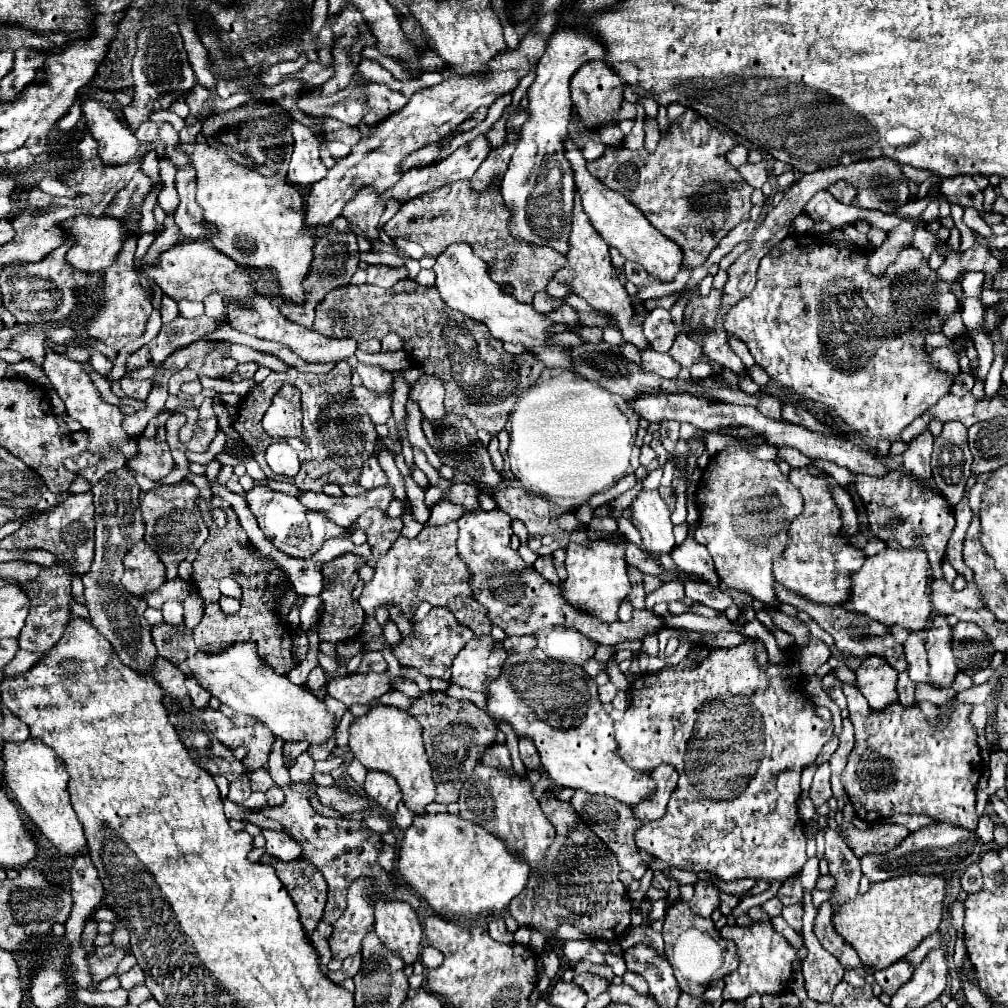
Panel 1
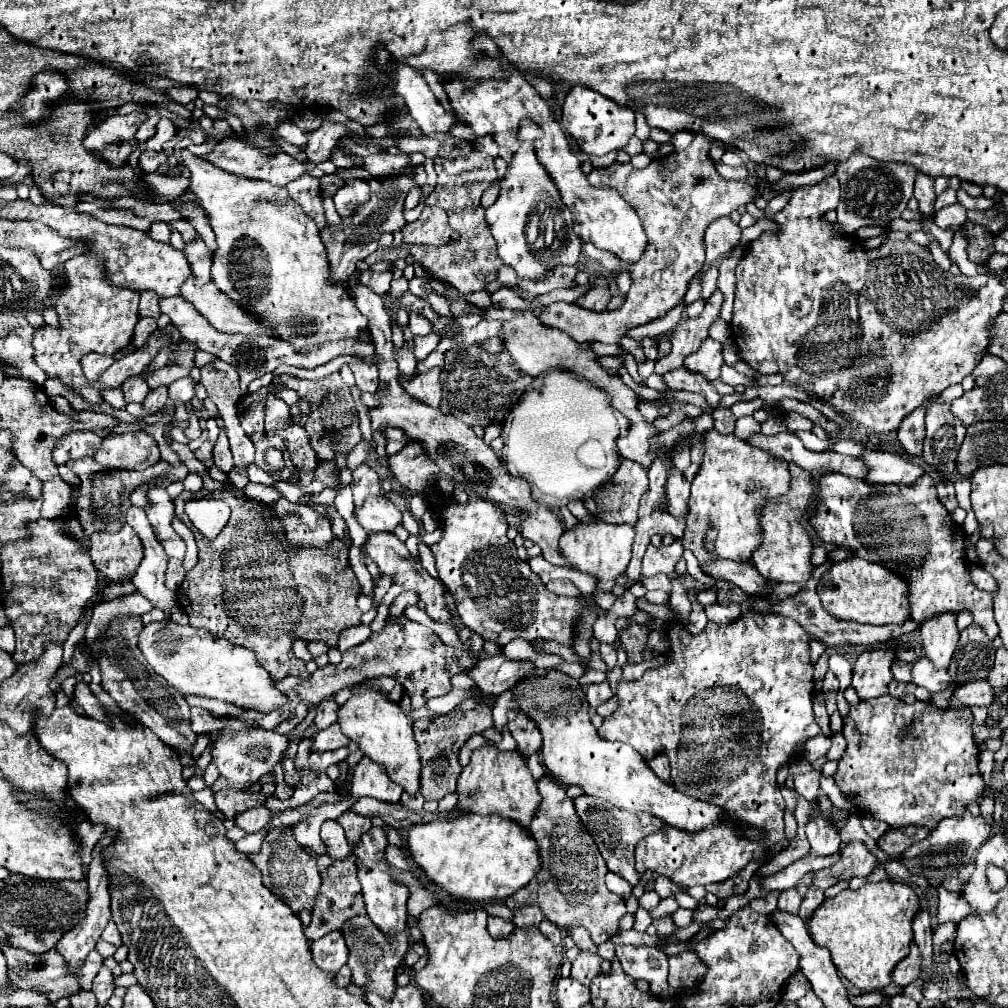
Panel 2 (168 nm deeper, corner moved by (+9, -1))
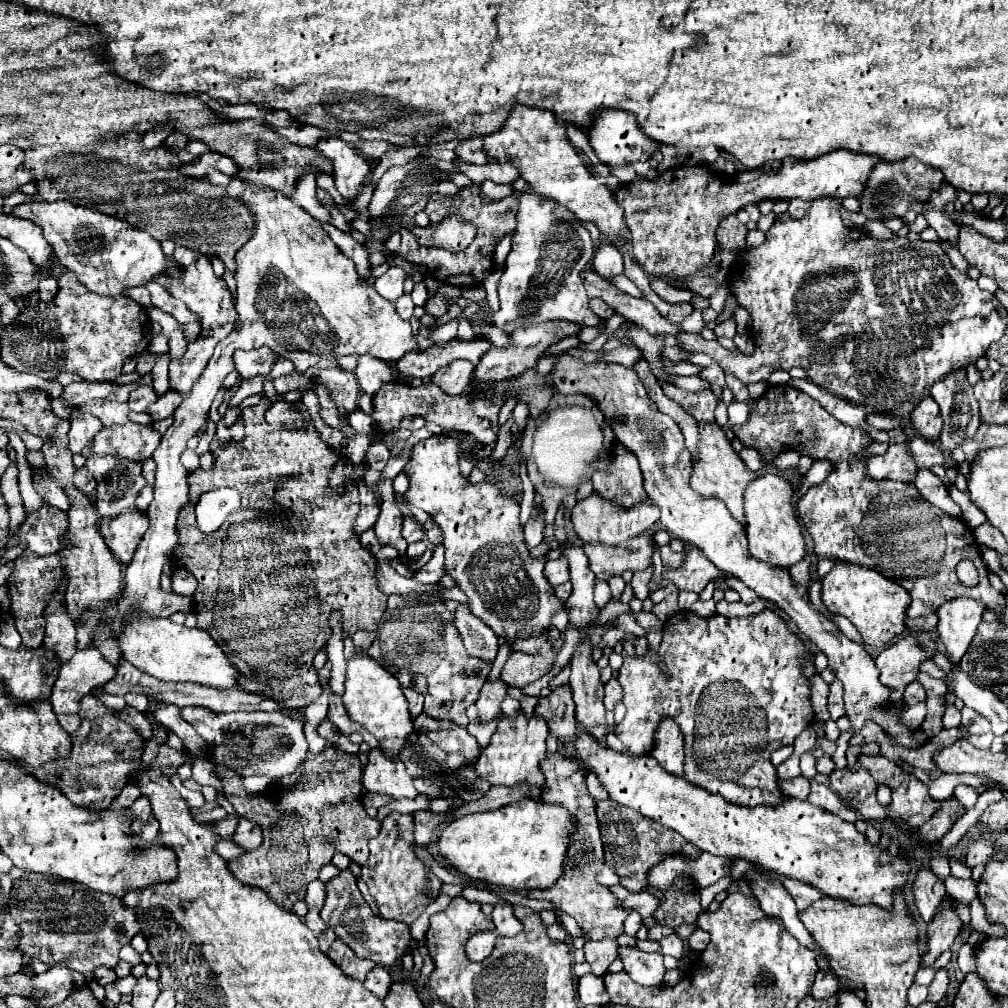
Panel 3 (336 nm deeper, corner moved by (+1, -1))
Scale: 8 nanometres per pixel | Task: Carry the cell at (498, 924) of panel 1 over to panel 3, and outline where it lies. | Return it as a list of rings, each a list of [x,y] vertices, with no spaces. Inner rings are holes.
[[[496,905],[494,911],[492,911],[492,921],[496,925],[498,935],[514,937],[522,931],[522,921],[516,919],[514,911],[508,905]]]

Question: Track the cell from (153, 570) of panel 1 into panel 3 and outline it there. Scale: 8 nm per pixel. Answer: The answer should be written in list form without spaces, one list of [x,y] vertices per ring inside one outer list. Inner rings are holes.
[[[126,509],[118,517],[100,519],[100,533],[112,551],[112,555],[126,567],[142,541],[142,535],[148,531],[146,515],[138,509]]]

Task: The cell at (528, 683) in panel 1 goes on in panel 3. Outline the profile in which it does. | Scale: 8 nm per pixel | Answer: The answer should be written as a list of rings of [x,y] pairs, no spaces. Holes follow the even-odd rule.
[[[578,729],[578,735],[574,737],[574,759],[598,777],[598,781],[608,791],[612,801],[620,805],[628,805],[640,811],[644,817],[650,817],[662,823],[664,827],[678,831],[686,841],[694,843],[702,851],[710,851],[712,855],[748,859],[760,865],[764,871],[772,871],[788,879],[810,883],[828,897],[848,899],[858,905],[876,903],[884,909],[892,907],[892,891],[900,891],[902,885],[906,883],[910,867],[902,857],[890,857],[888,851],[880,849],[878,845],[872,847],[866,841],[866,835],[858,833],[852,823],[846,823],[838,819],[836,815],[830,815],[828,811],[822,811],[820,807],[810,805],[808,801],[786,799],[782,807],[766,807],[766,805],[740,807],[740,805],[728,803],[720,795],[712,795],[704,791],[702,787],[688,783],[684,777],[670,775],[658,765],[658,761],[652,755],[640,755],[640,757],[622,755],[614,749],[604,747],[598,739],[584,733],[582,729]]]

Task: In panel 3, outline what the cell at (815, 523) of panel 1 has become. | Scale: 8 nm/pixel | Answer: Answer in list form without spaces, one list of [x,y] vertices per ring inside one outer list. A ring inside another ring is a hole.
[[[764,473],[760,475],[744,495],[744,511],[746,511],[746,537],[750,541],[750,555],[758,561],[764,561],[772,567],[790,569],[800,563],[806,555],[806,541],[796,517],[796,491],[790,479]]]

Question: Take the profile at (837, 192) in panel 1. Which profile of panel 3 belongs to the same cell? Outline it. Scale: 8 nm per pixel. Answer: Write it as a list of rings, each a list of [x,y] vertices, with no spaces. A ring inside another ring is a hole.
[[[798,197],[792,199],[788,211],[778,215],[774,225],[768,229],[766,241],[760,247],[746,249],[744,253],[740,253],[736,263],[732,265],[728,277],[732,281],[732,295],[736,297],[740,307],[744,307],[750,313],[750,317],[752,317],[750,339],[754,339],[754,343],[758,339],[758,347],[760,347],[762,357],[756,357],[756,351],[754,351],[752,355],[738,353],[738,360],[731,360],[731,351],[722,347],[718,341],[706,341],[706,339],[702,339],[702,335],[690,335],[690,333],[680,333],[678,335],[678,343],[680,343],[682,351],[696,351],[696,353],[710,355],[724,372],[732,373],[736,379],[740,379],[746,385],[748,383],[756,383],[756,381],[766,381],[776,369],[788,371],[794,363],[800,361],[800,363],[806,363],[804,369],[810,375],[808,379],[812,383],[816,383],[818,387],[826,389],[828,393],[832,393],[836,389],[836,397],[848,399],[848,401],[856,401],[856,403],[864,403],[864,407],[874,409],[874,413],[880,413],[880,415],[886,415],[886,417],[898,417],[898,419],[908,417],[910,411],[926,395],[930,395],[930,387],[938,379],[946,377],[952,371],[966,369],[968,365],[974,365],[980,357],[986,355],[986,349],[990,347],[990,343],[998,341],[1004,335],[1004,329],[1006,329],[1006,309],[1000,305],[1000,301],[992,293],[980,289],[976,285],[976,281],[970,279],[966,273],[956,271],[950,265],[950,259],[942,251],[940,243],[922,241],[922,239],[908,241],[906,237],[892,239],[892,241],[878,241],[878,239],[870,237],[866,231],[850,229],[850,227],[846,227],[842,223],[840,199],[836,199],[836,197],[820,197],[820,199],[812,199],[812,201],[804,201],[804,199],[798,199]],[[790,353],[796,355],[794,363],[790,363],[786,359],[786,355],[790,355]]]

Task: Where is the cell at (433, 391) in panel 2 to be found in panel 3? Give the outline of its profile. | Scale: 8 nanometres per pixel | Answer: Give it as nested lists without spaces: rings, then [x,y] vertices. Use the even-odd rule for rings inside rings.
[[[452,361],[444,367],[440,367],[430,379],[434,385],[438,385],[446,395],[462,395],[466,385],[470,383],[474,373],[474,365],[470,361]]]

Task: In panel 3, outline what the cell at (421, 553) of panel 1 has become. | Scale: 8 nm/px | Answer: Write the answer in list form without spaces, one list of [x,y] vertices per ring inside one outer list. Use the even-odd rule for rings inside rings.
[[[384,479],[378,483],[378,493],[380,493],[380,499],[382,499],[382,511],[378,515],[378,521],[374,525],[374,531],[376,531],[376,537],[380,541],[380,545],[390,545],[394,549],[398,549],[400,555],[406,553],[406,547],[408,543],[402,539],[400,535],[400,519],[394,521],[394,511],[398,511],[398,507],[394,505],[394,491],[392,491],[392,481],[390,479]]]

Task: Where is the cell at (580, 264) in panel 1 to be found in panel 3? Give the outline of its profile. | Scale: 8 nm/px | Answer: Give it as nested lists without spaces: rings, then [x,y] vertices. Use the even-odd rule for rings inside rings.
[[[590,299],[590,309],[600,317],[600,319],[610,319],[614,315],[614,309],[608,307],[602,299]]]

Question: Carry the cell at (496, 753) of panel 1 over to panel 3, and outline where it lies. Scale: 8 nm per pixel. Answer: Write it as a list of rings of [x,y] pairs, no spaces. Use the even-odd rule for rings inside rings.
[[[454,725],[448,731],[430,731],[428,737],[442,751],[446,751],[446,753],[460,753],[468,761],[476,759],[482,753],[482,747],[478,745],[476,737],[468,735],[468,731],[464,727],[460,727],[460,725]]]

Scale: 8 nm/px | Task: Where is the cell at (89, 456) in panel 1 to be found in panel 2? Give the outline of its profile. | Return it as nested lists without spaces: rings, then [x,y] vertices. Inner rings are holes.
[[[70,429],[54,447],[54,461],[56,465],[62,465],[70,459],[80,459],[84,455],[94,455],[98,447],[102,445],[102,439],[84,429]]]

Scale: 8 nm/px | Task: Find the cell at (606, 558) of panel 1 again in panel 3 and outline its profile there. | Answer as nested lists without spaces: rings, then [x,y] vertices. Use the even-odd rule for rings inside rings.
[[[592,493],[588,499],[584,501],[578,501],[576,507],[572,509],[572,525],[574,525],[574,531],[576,535],[580,537],[580,541],[584,545],[588,543],[600,543],[600,545],[620,545],[622,541],[628,541],[644,531],[648,531],[656,521],[660,519],[658,515],[658,509],[646,501],[646,503],[640,503],[632,509],[620,509],[608,501],[604,501],[602,497],[598,497],[596,493]]]

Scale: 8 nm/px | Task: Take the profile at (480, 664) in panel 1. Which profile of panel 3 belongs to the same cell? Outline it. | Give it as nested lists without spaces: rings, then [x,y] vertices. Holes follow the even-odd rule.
[[[512,653],[500,673],[500,681],[504,681],[508,687],[526,687],[538,679],[536,667],[548,667],[552,661],[544,661],[542,655],[528,655],[528,653]]]

